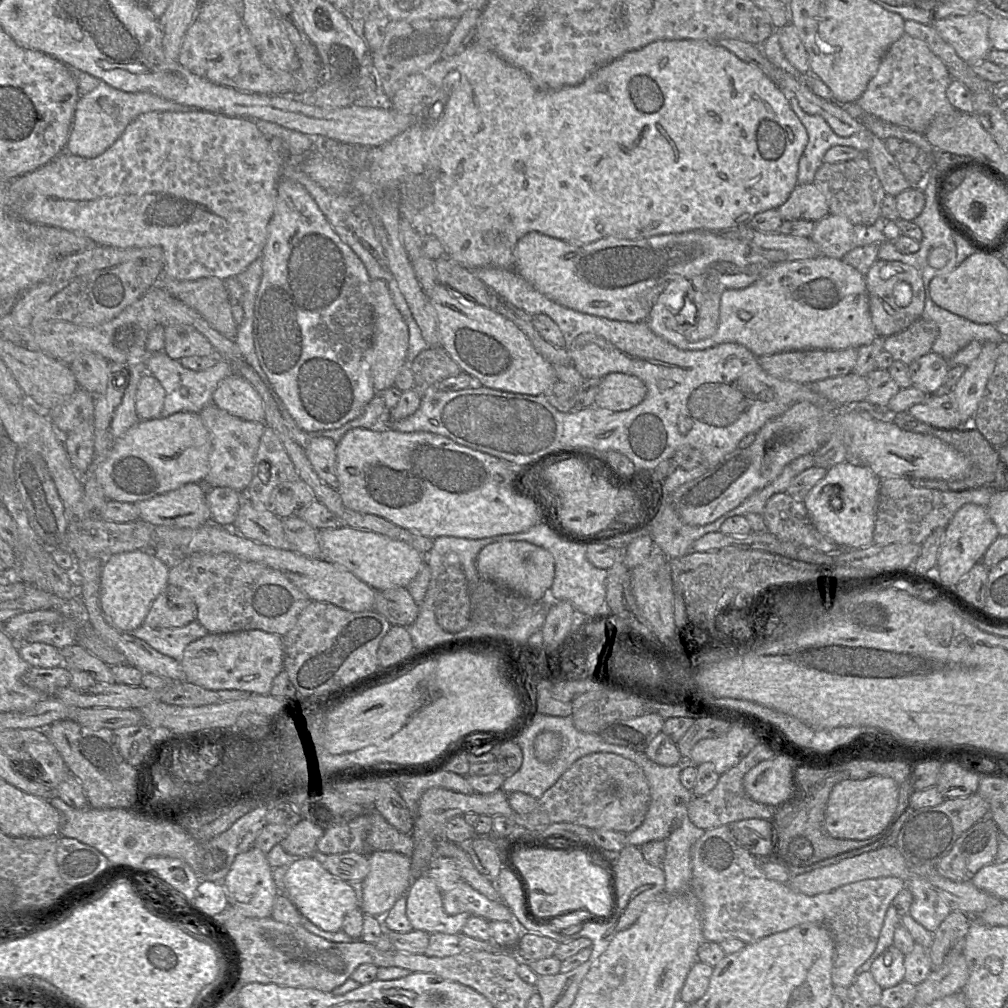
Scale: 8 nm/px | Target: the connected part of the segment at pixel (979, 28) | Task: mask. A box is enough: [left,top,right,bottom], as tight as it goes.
[932,9,992,65]

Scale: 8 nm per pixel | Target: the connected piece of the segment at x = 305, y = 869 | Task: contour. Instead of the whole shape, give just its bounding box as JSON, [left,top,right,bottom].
[284,857,359,932]

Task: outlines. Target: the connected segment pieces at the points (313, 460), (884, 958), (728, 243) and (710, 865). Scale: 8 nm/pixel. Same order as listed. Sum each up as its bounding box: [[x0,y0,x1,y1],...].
[[304,437,337,490],[869,945,904,989],[514,231,774,322],[691,825,906,988]]

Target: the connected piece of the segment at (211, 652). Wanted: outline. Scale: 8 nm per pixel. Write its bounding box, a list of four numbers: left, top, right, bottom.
[179,629,283,695]

